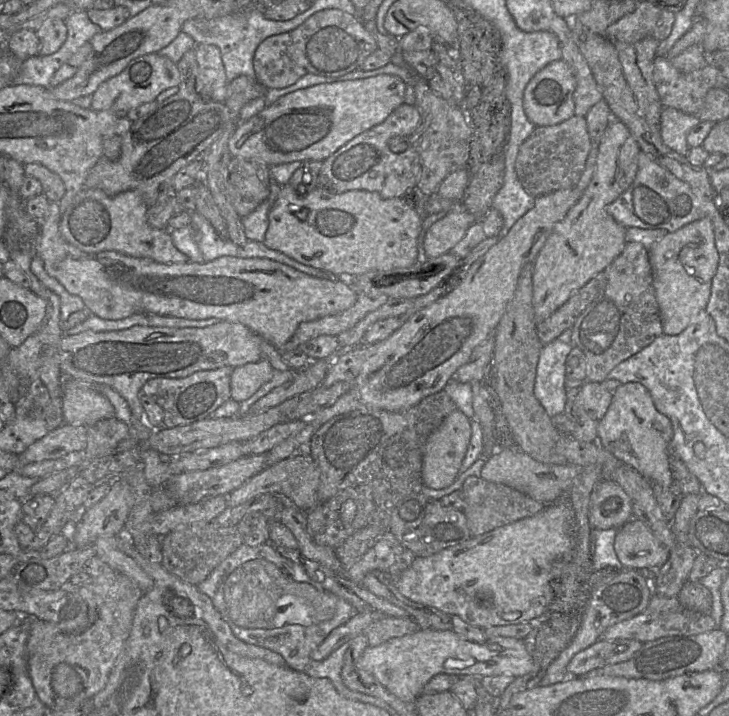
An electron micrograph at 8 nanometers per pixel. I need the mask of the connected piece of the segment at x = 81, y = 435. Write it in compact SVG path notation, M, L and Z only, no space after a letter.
M63 423L28 446L18 455L21 465L51 460L82 451L87 442L87 426Z

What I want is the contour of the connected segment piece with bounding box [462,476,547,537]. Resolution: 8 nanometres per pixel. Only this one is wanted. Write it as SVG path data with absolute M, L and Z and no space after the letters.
M469 476L463 483L465 506L462 509L471 536L479 536L498 527L531 517L542 511L547 504L536 501L526 494L504 484Z

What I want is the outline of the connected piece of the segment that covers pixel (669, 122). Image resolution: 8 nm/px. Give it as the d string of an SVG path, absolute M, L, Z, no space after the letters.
M664 108L660 116L660 134L666 146L686 156L690 147L687 144L687 134L700 122L692 114L681 112L675 108Z

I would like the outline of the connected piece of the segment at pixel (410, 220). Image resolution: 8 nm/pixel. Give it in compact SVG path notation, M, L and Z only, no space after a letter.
M284 184L268 213L263 244L334 278L354 277L373 270L413 266L423 218L402 198L382 198L366 190L333 193L321 185L300 194Z

